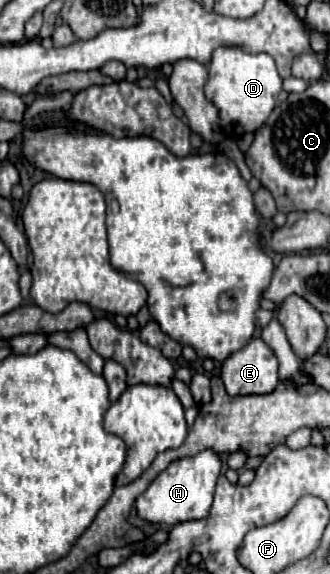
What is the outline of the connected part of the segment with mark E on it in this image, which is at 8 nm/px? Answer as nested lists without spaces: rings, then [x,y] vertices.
[[[254,337],[244,349],[230,355],[222,363],[220,377],[222,377],[222,381],[226,385],[226,391],[230,395],[264,395],[264,393],[272,393],[278,385],[278,359],[272,353],[272,349],[260,337]]]

